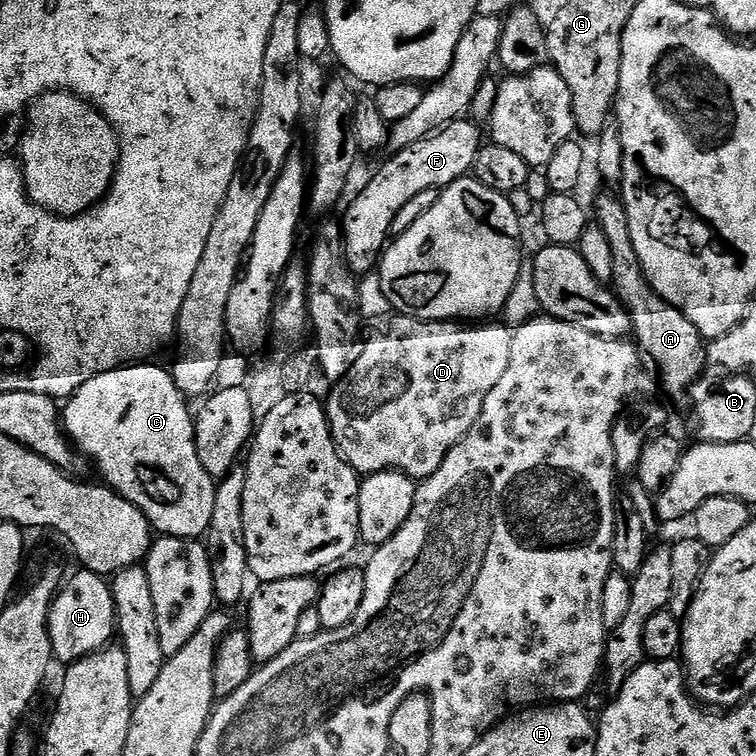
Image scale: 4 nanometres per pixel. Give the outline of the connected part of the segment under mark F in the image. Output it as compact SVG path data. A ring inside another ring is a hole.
M461 118L447 124L439 132L406 146L401 152L392 152L389 160L373 174L368 185L357 194L342 219L344 229L344 249L348 255L348 265L353 273L368 274L373 271L374 261L383 253L392 236L392 223L398 210L422 194L422 190L449 188L455 180L463 180L472 172L474 158L482 146L479 123L468 118Z

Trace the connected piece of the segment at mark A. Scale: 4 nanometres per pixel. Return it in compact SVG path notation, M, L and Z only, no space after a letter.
M604 190L604 193L597 198L594 224L602 230L602 234L606 234L610 242L610 254L614 254L614 270L610 284L617 298L624 303L624 309L630 314L635 343L651 363L652 360L656 363L656 368L660 371L658 384L661 384L674 399L680 400L683 396L685 399L690 382L697 379L702 372L700 362L702 364L706 358L704 337L700 335L694 322L690 322L690 318L682 314L680 308L670 306L670 302L663 300L652 289L652 283L649 282L638 254L634 250L628 215L624 209L624 201L619 195Z

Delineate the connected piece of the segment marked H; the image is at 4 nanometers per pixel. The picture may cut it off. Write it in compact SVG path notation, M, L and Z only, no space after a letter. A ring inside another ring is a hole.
M79 570L61 583L60 590L52 600L48 615L48 633L53 657L61 665L73 664L109 647L117 635L116 607L112 597L112 585L105 577L87 570Z

